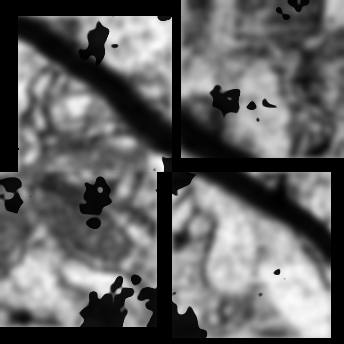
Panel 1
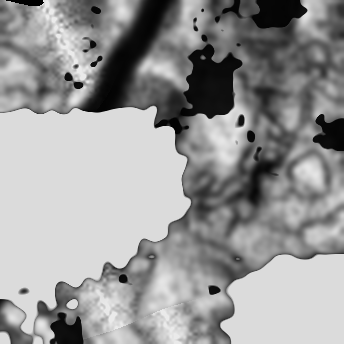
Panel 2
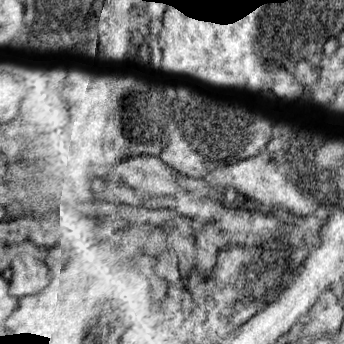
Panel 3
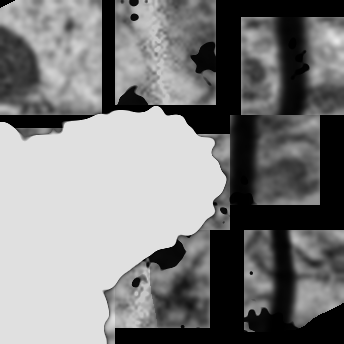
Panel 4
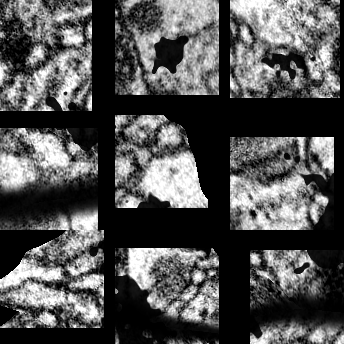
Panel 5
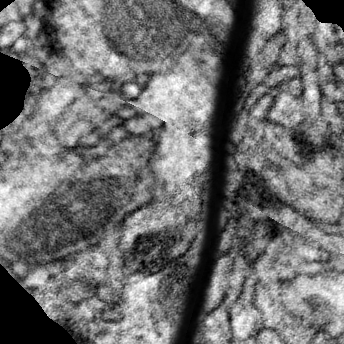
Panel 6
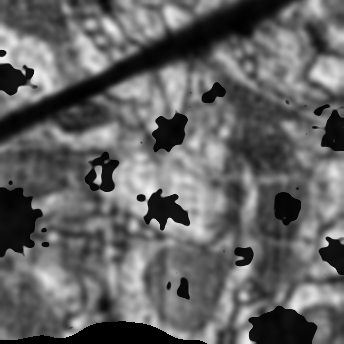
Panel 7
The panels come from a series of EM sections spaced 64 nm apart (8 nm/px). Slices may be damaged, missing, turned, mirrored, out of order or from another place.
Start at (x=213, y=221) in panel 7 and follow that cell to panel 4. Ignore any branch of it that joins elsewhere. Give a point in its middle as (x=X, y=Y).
(x=262, y=71)

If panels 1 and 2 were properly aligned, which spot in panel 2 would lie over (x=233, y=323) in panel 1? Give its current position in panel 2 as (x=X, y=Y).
(x=209, y=338)

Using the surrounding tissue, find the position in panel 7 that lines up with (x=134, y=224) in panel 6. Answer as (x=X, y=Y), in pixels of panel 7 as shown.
(x=69, y=142)

